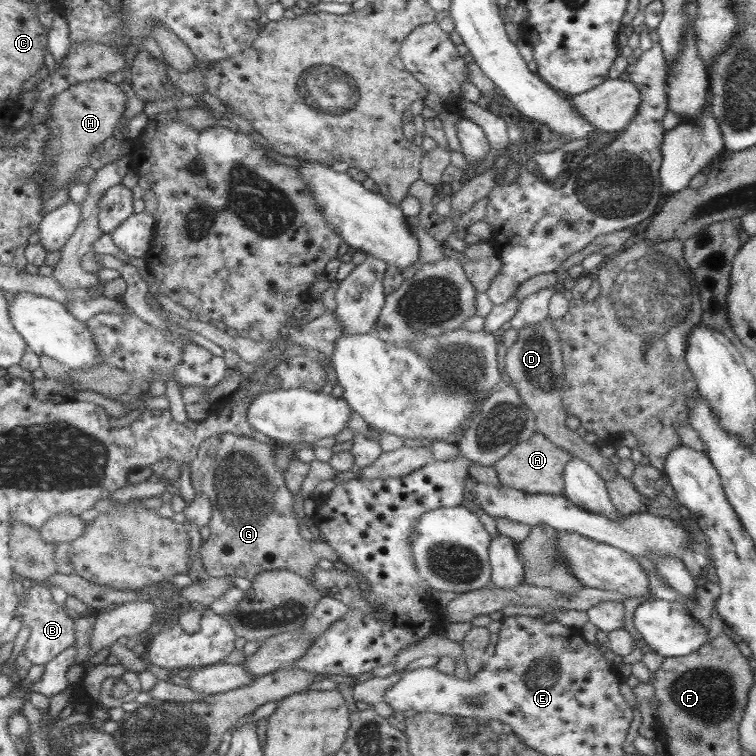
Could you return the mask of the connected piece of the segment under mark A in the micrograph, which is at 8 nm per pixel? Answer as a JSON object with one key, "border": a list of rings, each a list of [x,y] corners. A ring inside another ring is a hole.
{"border":[[[535,432],[528,440],[516,444],[493,467],[504,486],[532,494],[563,495],[563,470],[572,457],[570,452],[548,440],[542,433]]]}

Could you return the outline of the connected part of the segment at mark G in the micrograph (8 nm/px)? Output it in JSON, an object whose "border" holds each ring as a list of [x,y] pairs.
{"border":[[[224,432],[206,439],[188,467],[195,494],[206,495],[212,505],[211,521],[208,524],[211,535],[199,550],[202,566],[211,577],[232,574],[251,581],[264,571],[288,569],[310,580],[319,560],[335,560],[337,554],[328,543],[314,546],[300,535],[301,528],[293,508],[294,498],[285,483],[284,472],[275,463],[275,447],[254,438]]]}

